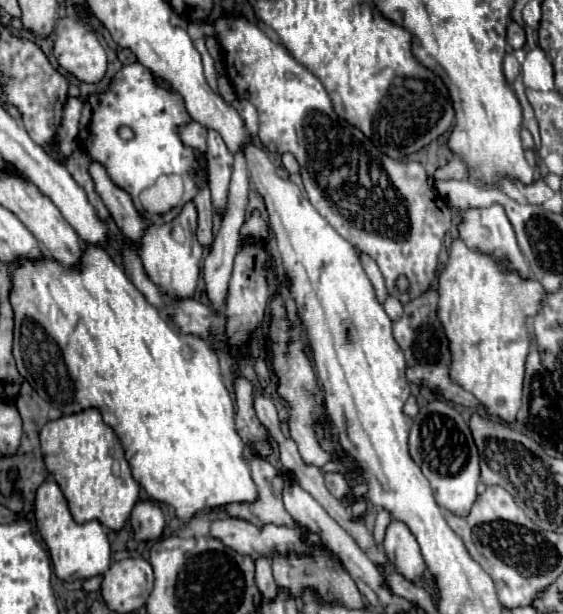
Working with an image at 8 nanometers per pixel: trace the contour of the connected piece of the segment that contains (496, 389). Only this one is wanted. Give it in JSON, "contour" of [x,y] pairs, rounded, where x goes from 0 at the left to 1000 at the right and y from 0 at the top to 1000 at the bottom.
{"contour":[[[806,389],[799,402],[799,419],[789,441],[778,451],[778,520],[796,549],[799,572],[799,617],[835,637],[863,673],[877,676],[899,692],[917,686],[927,650],[927,617],[931,617],[931,588],[941,572],[938,549],[938,520],[948,516],[966,493],[966,471],[956,458],[927,454],[909,441],[892,438],[885,425],[863,419],[860,412],[838,409],[821,389]]]}

